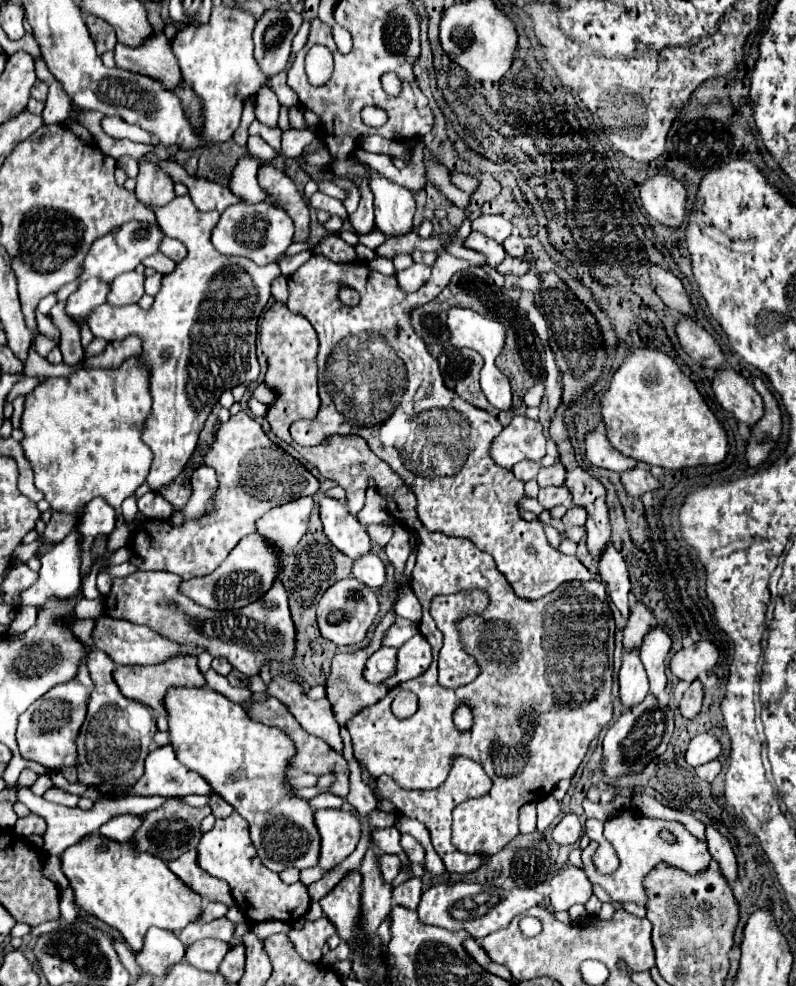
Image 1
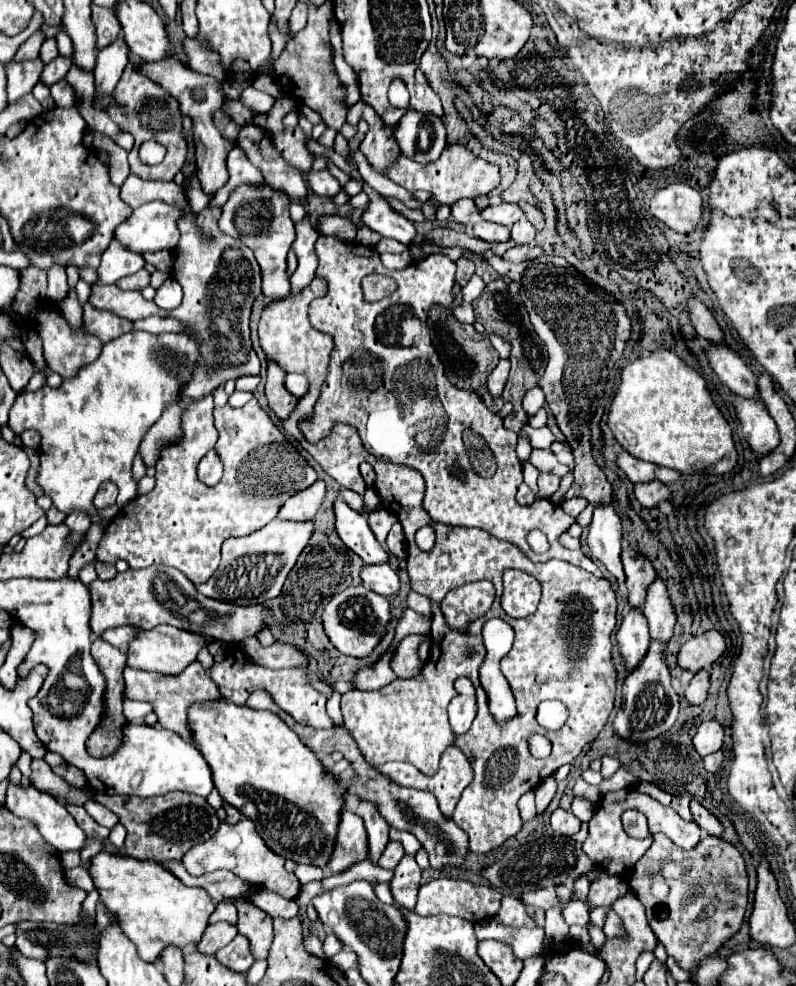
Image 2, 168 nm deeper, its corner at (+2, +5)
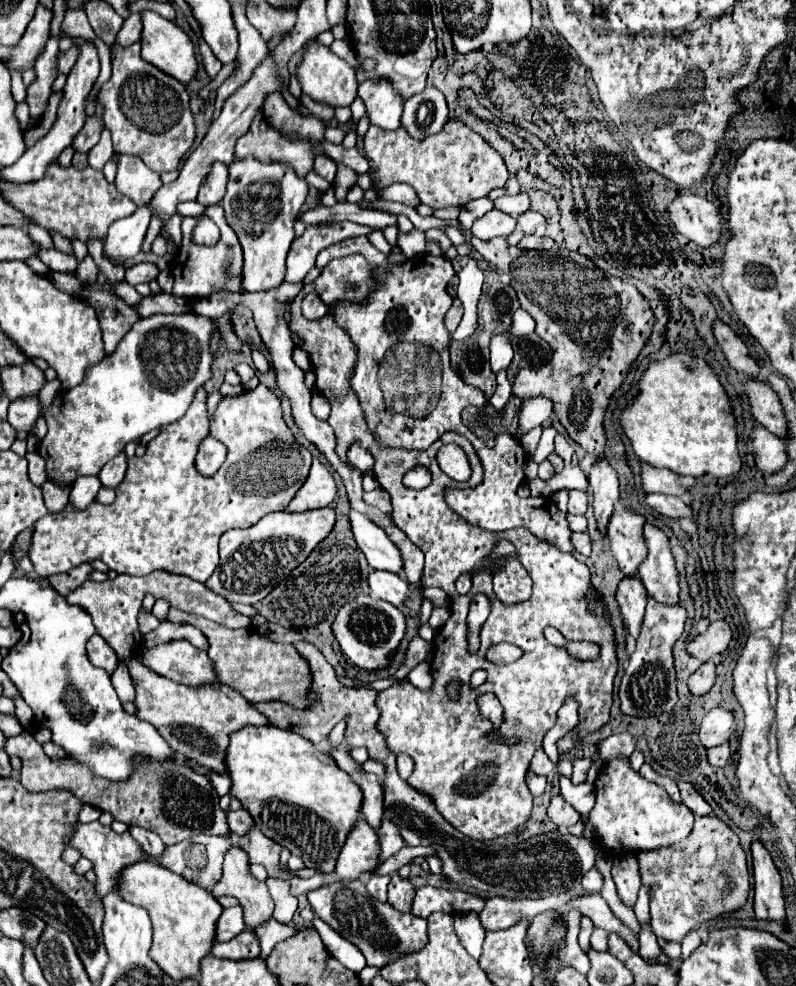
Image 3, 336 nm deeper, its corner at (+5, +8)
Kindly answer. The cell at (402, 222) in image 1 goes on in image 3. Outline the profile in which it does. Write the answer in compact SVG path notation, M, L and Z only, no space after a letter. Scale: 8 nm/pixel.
M367 80L359 86L359 98L365 102L369 124L383 130L399 128L403 100L387 80Z

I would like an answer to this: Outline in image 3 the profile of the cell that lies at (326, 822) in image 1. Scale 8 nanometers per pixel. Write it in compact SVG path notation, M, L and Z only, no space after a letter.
M359 818L359 824L355 824L355 828L351 828L351 832L347 834L347 840L339 852L335 872L341 880L355 880L377 866L377 856L377 834L363 818Z

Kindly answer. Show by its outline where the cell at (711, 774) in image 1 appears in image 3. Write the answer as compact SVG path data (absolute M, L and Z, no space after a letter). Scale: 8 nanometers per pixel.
M723 744L723 746L715 746L711 750L707 750L707 760L711 766L725 766L727 760L729 760L729 744Z

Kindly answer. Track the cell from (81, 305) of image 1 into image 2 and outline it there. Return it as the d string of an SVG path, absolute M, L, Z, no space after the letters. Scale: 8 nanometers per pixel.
M116 237L110 241L108 249L102 253L102 263L98 267L98 283L96 285L112 285L118 279L132 275L140 271L146 265L142 253L130 251L126 245L122 245Z

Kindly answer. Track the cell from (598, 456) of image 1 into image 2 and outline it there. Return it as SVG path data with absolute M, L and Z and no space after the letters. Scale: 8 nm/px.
M620 451L618 453L618 467L628 475L628 479L632 483L650 483L650 481L656 481L656 469L658 469L658 465L640 461L640 459L632 457L628 451Z

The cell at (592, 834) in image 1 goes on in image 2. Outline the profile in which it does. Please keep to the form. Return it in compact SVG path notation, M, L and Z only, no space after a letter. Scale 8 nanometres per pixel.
M574 795L574 799L572 799L572 813L574 813L580 821L588 823L588 821L592 819L594 811L596 811L596 803L592 803L592 801L586 799L586 797Z

